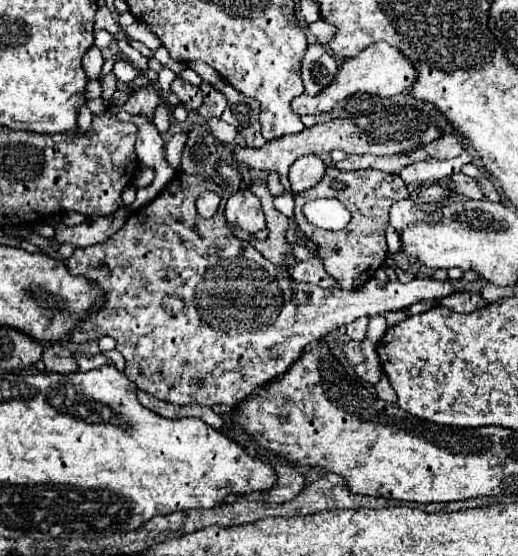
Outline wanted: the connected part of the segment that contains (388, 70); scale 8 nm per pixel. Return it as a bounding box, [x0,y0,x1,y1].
[291,41,417,115]

